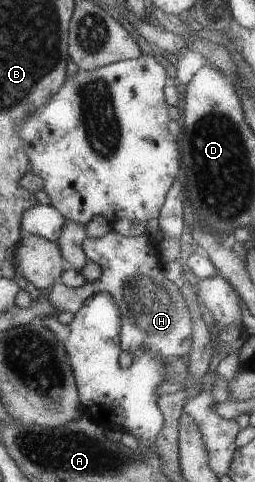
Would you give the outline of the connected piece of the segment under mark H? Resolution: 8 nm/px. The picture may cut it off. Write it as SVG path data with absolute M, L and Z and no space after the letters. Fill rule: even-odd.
M110 230L101 237L84 237L81 242L82 250L88 261L95 262L101 268L100 276L95 281L85 281L74 288L56 282L51 286L50 291L44 290L45 297L52 303L56 311L66 310L66 312L74 314L85 298L98 292L108 293L118 305L120 318L119 348L122 351L133 356L135 350L143 347L143 350L150 350L162 359L187 356L191 338L190 314L179 297L177 290L179 286L168 281L162 274L160 258L159 263L152 266L152 245L150 237L146 233L125 237L114 230Z

